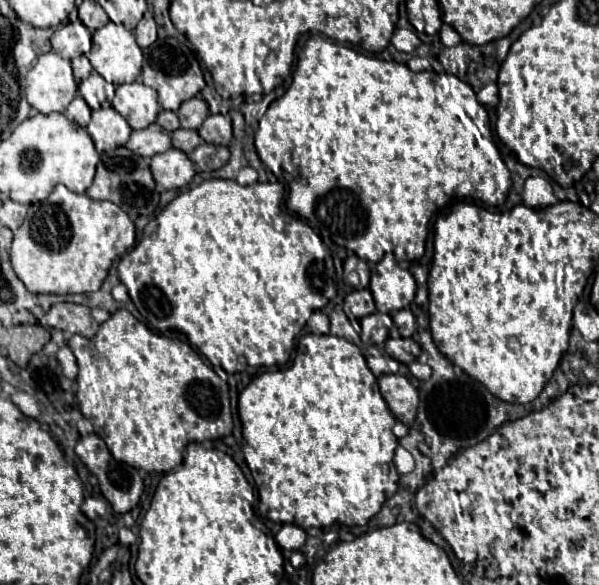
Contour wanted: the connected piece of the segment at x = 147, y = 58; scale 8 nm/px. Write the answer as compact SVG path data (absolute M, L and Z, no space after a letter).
M174 38L156 40L152 46L148 46L144 50L142 80L144 80L146 86L152 86L158 92L160 106L164 110L172 110L172 112L176 112L182 102L194 98L196 94L200 94L200 90L206 86L200 64L198 64L194 52L188 46L174 40Z

